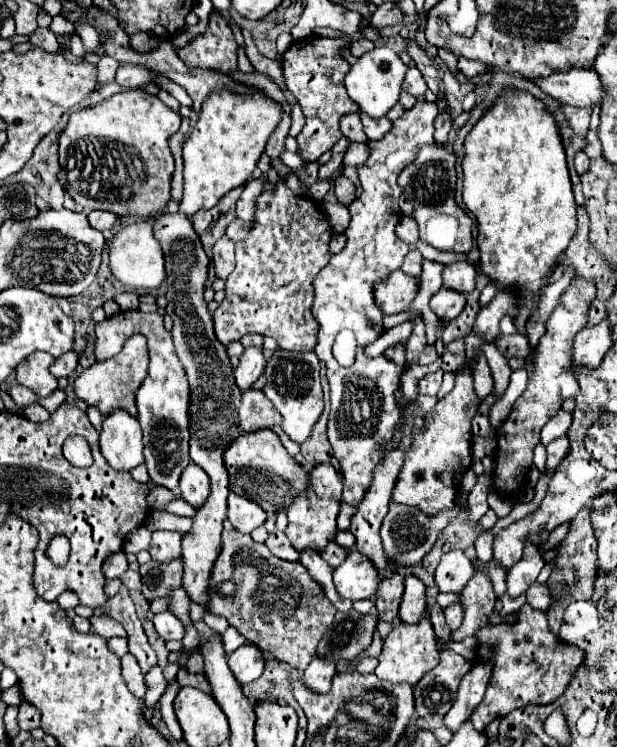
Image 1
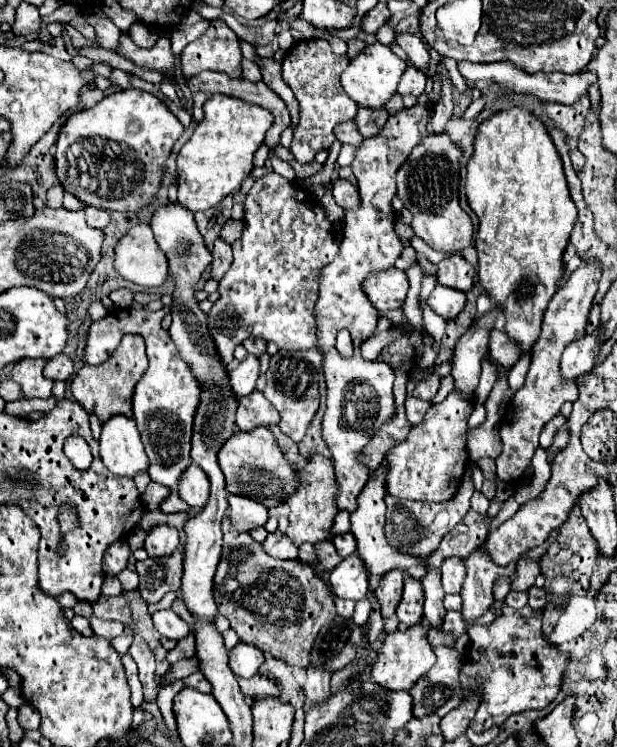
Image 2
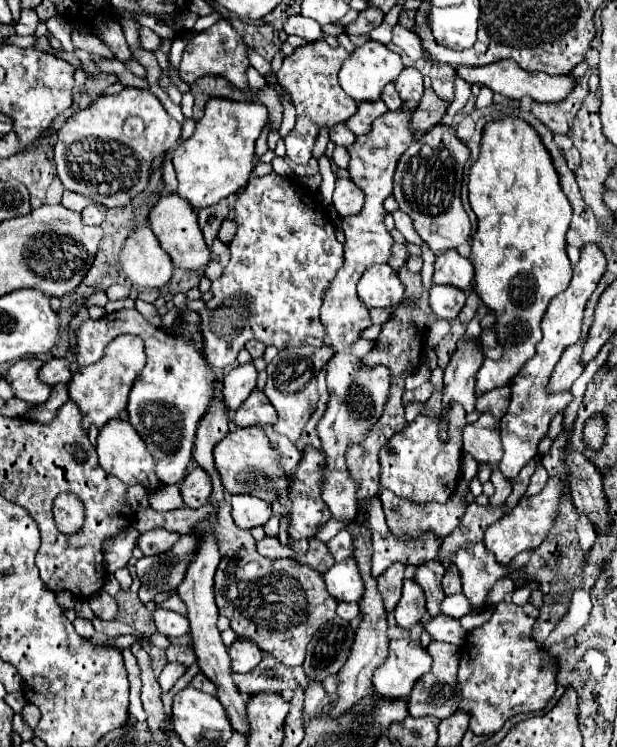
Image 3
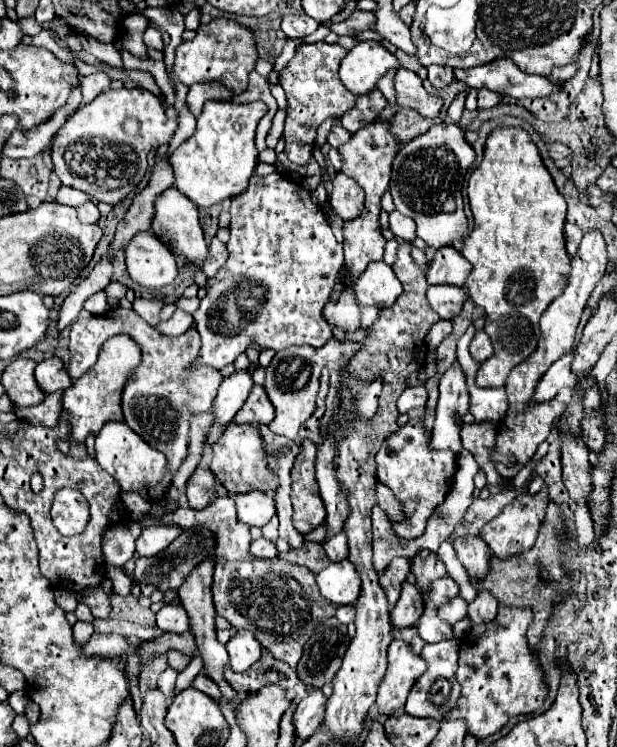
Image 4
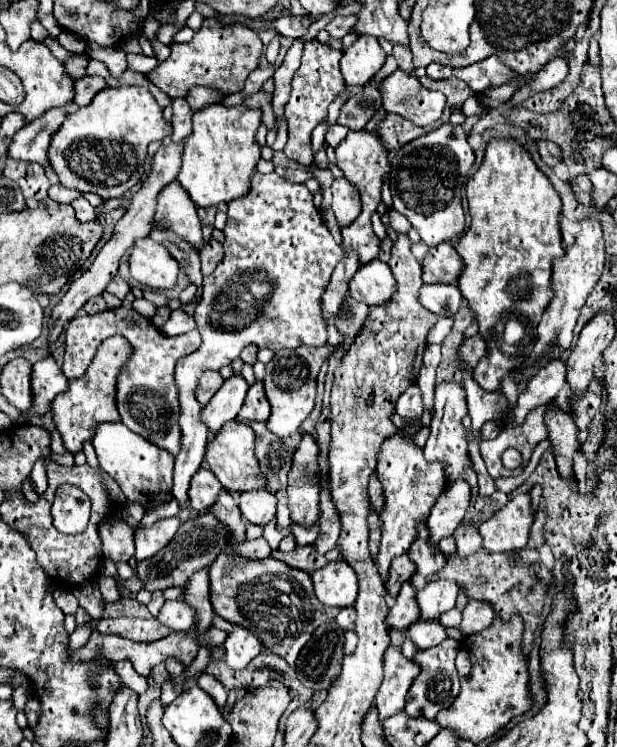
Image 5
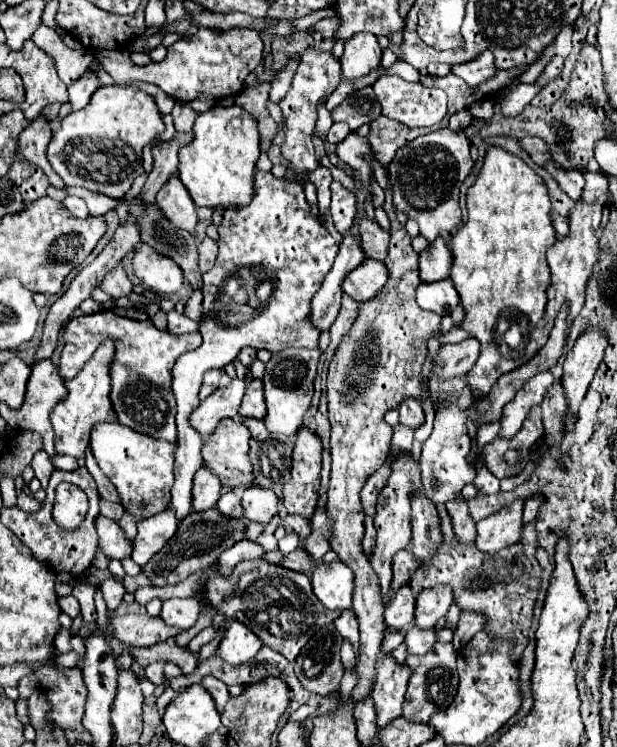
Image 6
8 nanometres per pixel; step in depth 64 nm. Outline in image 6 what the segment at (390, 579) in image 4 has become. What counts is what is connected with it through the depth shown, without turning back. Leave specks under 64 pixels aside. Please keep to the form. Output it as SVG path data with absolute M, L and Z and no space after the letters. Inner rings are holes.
M398 552L394 556L394 578L392 578L392 590L408 584L408 580L412 578L412 574L418 570L418 560L414 558L412 552Z

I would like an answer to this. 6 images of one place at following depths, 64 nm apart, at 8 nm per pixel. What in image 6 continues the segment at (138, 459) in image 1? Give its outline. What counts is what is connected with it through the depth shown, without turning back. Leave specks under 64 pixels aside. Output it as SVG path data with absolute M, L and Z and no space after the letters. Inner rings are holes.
M120 422L94 424L90 432L90 450L104 476L116 486L120 504L136 520L150 518L170 506L170 488L174 484L174 454L178 444L140 434Z

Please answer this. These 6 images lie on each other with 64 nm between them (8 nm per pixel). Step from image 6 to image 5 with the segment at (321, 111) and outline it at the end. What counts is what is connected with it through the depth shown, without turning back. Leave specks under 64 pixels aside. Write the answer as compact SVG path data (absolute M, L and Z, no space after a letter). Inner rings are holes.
M324 118L316 128L314 128L314 132L312 132L312 148L314 148L314 152L320 148L320 146L324 146L324 134L328 132L328 120Z

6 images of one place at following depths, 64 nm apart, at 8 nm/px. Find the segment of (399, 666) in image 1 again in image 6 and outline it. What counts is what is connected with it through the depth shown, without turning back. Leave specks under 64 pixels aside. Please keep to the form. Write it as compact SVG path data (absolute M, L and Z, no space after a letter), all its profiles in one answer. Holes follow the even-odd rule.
M384 656L376 664L376 684L372 688L372 698L376 706L376 724L378 728L388 726L392 720L400 718L404 692L408 686L408 668L394 662L390 656Z

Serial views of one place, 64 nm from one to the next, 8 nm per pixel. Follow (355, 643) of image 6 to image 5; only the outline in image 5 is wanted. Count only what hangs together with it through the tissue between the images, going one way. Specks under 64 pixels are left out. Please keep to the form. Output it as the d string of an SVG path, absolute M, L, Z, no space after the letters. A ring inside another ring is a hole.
M344 608L340 610L340 614L336 616L336 624L348 632L348 630L354 630L354 620L356 620L356 610L354 608Z

